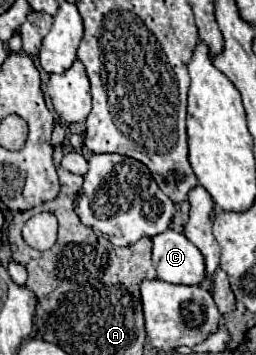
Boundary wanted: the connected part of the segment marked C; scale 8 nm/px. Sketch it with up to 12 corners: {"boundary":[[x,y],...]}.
{"boundary":[[173,229],[153,237],[153,265],[167,283],[199,285],[201,251]]}

